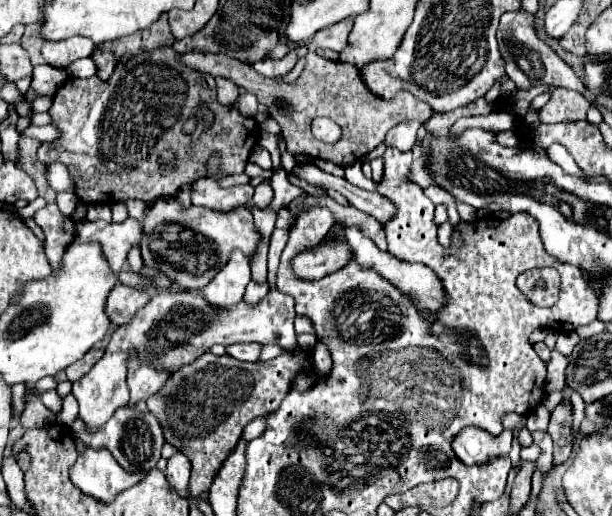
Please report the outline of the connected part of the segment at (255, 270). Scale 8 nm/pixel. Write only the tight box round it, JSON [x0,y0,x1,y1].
[251,246,267,283]

